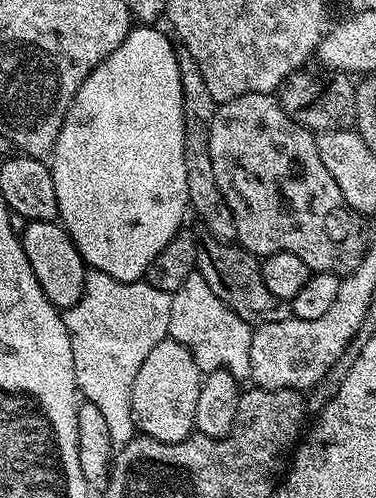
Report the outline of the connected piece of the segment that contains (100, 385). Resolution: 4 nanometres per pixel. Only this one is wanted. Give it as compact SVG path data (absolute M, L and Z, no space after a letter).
M90 270L85 276L85 288L79 297L77 304L68 308L64 312L63 318L67 325L67 333L71 337L71 357L75 357L75 381L80 398L86 403L97 406L103 412L103 418L107 421L107 430L111 433L111 441L114 448L120 449L127 446L130 441L138 434L137 426L133 420L133 410L131 409L131 389L135 389L135 377L139 374L139 369L143 366L143 361L159 341L166 339L169 333L169 322L171 321L171 301L173 300L170 292L163 289L155 289L148 281L138 281L135 283L124 283L115 277L107 277L107 273L102 271Z

